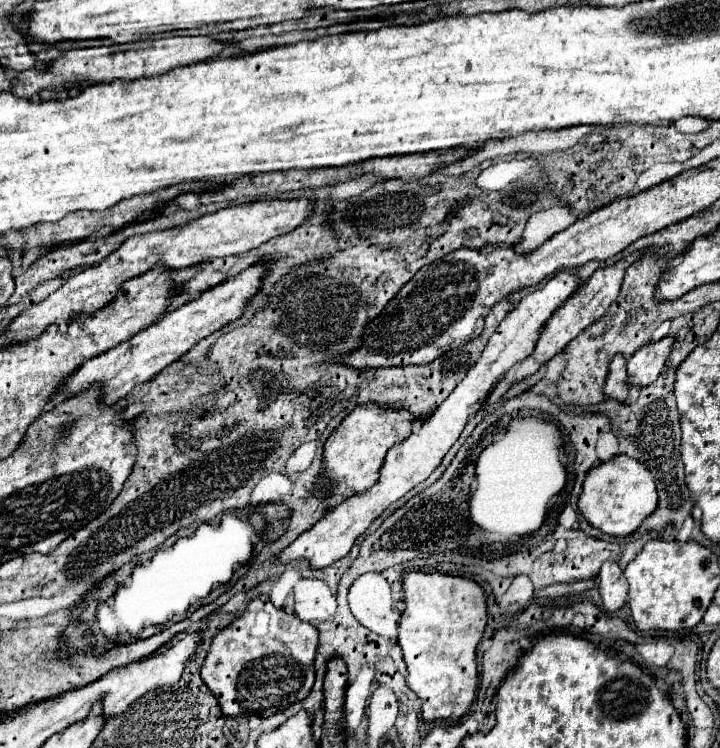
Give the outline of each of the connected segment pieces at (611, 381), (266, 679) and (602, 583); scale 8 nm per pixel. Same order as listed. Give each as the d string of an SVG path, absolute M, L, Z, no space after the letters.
M615 355L609 367L609 375L607 375L607 383L605 383L605 395L613 397L617 401L625 401L629 395L631 385L627 383L627 369L625 369L625 357L623 355Z
M267 595L255 597L247 609L211 641L201 679L219 699L223 715L271 717L309 695L315 683L315 649L319 633L295 613L275 609Z
M605 561L599 571L599 593L607 611L617 611L627 601L627 579L621 567L613 561Z

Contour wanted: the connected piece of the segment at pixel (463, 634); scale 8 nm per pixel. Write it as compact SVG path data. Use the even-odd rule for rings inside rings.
M409 571L403 577L405 611L401 613L397 641L403 649L407 665L407 687L423 701L423 719L433 721L459 721L475 701L477 693L477 643L487 625L487 597L485 591L471 579L447 573Z

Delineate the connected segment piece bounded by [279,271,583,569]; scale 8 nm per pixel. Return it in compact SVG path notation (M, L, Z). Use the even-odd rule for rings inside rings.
M567 271L557 273L555 277L551 277L543 287L539 287L537 291L525 295L519 305L499 323L497 331L491 335L487 347L483 349L479 361L467 371L465 379L453 389L453 393L427 417L421 419L415 425L415 431L411 433L411 437L407 437L405 441L393 445L385 457L385 463L381 467L381 475L377 479L377 483L363 491L357 493L349 499L345 499L343 503L339 503L337 507L331 507L329 513L315 523L313 529L305 531L303 535L299 535L281 555L279 561L281 563L289 563L293 559L309 559L313 569L323 569L327 565L331 565L337 559L343 559L343 555L347 555L355 543L355 539L365 533L365 529L397 499L401 499L407 491L411 491L415 485L419 485L421 481L425 481L441 463L441 459L447 455L447 451L451 449L451 445L459 439L459 435L463 433L469 417L473 417L481 405L485 403L487 395L493 391L493 387L505 377L505 373L517 363L523 361L525 357L529 357L535 349L537 337L543 331L547 319L583 285L583 281L577 275L571 275Z

